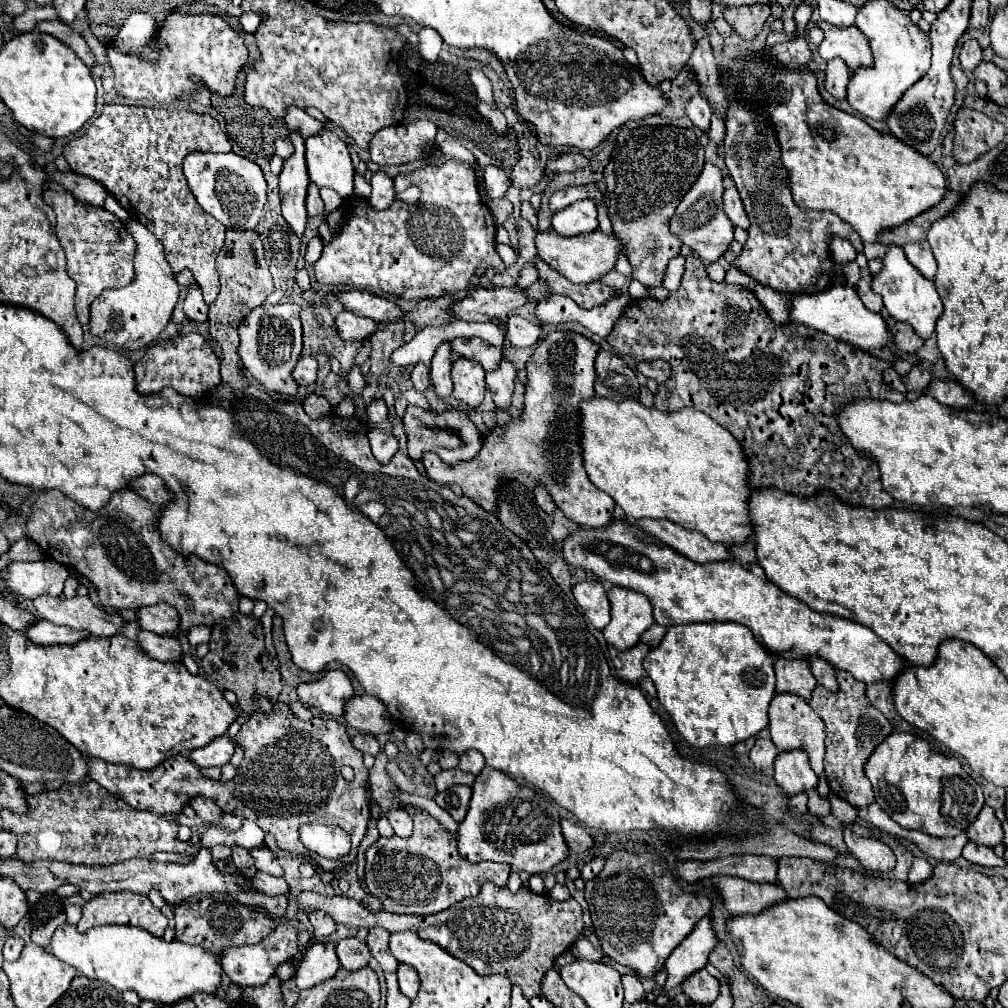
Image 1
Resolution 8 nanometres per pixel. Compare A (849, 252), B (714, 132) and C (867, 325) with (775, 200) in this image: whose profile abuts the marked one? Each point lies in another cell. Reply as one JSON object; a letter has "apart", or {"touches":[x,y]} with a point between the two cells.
{"A":{"touches":[843,238]},"B":{"touches":[725,131]},"C":{"touches":[812,292]}}

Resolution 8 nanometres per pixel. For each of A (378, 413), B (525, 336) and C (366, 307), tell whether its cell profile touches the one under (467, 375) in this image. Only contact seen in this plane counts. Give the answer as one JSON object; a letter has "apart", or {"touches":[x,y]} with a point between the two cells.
{"A":"apart","B":"apart","C":"apart"}

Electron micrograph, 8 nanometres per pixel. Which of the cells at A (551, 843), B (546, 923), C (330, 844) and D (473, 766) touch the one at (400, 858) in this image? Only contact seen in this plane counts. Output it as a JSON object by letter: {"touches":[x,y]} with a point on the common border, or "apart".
{"A":{"touches":[479,861]},"B":{"touches":[447,907]},"C":"apart","D":"apart"}

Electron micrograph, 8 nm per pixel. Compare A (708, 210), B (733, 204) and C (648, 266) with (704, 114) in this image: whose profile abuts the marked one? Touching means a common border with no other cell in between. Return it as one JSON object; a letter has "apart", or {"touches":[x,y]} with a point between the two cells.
{"A":"apart","B":"apart","C":{"touches":[688,116]}}

